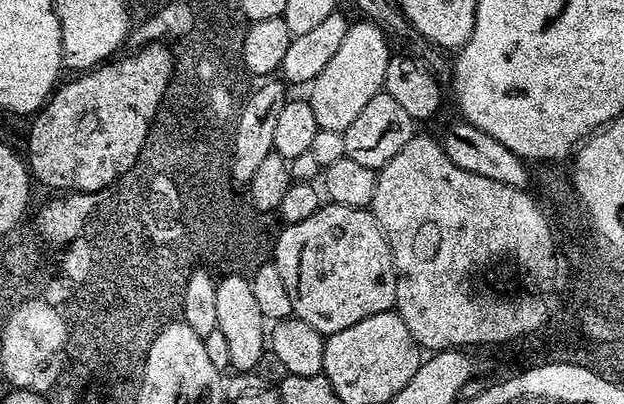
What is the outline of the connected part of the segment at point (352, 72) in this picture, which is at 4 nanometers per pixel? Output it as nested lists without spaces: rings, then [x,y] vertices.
[[[358,19],[357,22],[355,20],[344,35],[344,43],[340,43],[336,55],[332,55],[332,59],[328,59],[328,63],[324,63],[324,71],[320,71],[320,75],[316,75],[316,79],[310,82],[308,86],[308,92],[310,92],[308,100],[312,107],[312,115],[316,115],[318,127],[324,131],[345,133],[352,123],[352,119],[356,119],[356,115],[360,115],[360,111],[364,111],[368,99],[372,99],[377,93],[383,92],[384,71],[388,71],[391,56],[390,42],[387,41],[386,36],[370,21]]]

